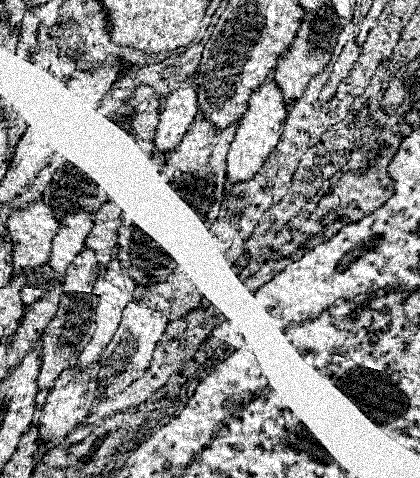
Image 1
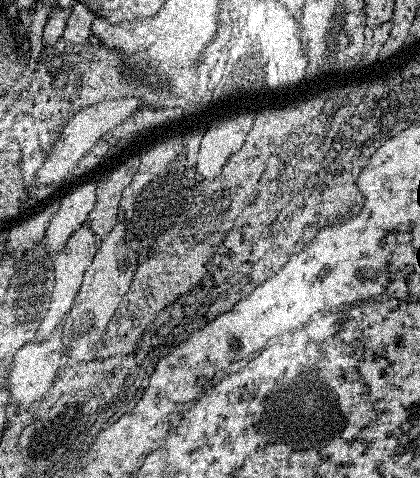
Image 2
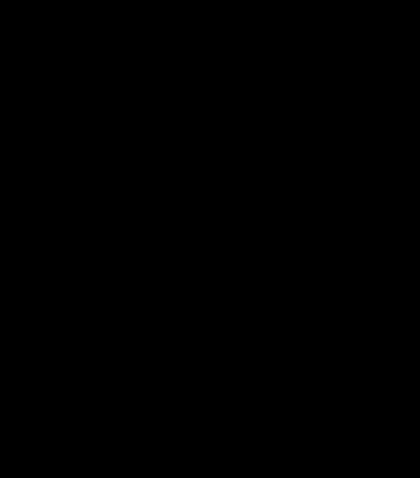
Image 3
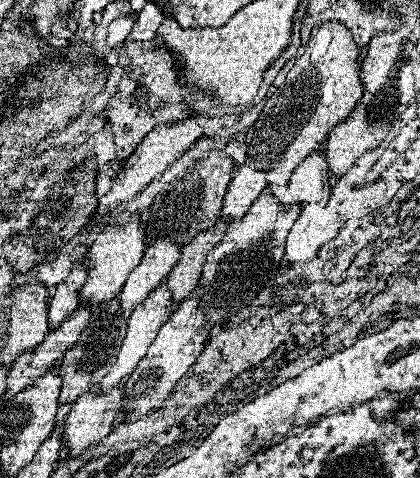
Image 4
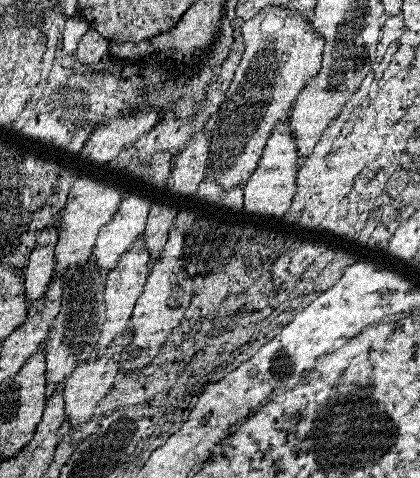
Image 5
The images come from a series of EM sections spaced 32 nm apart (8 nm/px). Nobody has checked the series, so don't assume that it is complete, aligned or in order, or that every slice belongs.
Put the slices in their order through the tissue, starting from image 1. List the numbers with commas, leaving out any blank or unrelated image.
1, 4, 2, 5

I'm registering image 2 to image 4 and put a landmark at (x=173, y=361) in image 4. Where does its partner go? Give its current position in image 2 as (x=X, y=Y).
(x=101, y=303)

